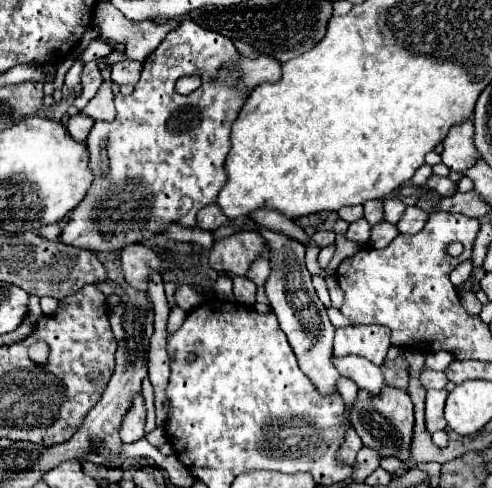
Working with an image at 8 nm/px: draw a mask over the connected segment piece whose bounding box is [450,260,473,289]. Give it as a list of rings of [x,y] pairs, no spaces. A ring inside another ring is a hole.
[[[467,260],[461,264],[459,264],[450,274],[450,281],[455,286],[455,288],[459,289],[465,281],[470,277],[472,271],[472,261]]]

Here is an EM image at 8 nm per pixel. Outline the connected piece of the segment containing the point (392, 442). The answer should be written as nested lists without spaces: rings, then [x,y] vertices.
[[[383,387],[381,395],[371,395],[367,391],[359,391],[355,399],[355,407],[351,413],[351,423],[361,437],[365,447],[377,449],[379,457],[395,457],[399,451],[409,451],[413,437],[413,403],[407,391],[395,387]]]

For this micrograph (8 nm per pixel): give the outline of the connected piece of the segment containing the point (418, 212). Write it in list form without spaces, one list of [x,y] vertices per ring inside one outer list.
[[[409,205],[403,213],[403,217],[399,219],[397,223],[397,229],[399,233],[407,233],[407,235],[413,235],[413,233],[419,233],[427,221],[427,213],[415,205]]]

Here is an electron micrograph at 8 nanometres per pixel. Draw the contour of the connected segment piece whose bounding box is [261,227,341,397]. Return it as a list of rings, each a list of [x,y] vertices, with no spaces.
[[[261,227],[261,235],[267,241],[267,247],[271,253],[271,275],[265,285],[271,309],[277,315],[279,325],[281,325],[283,333],[287,335],[289,345],[295,351],[301,371],[311,379],[311,383],[319,389],[321,395],[333,397],[337,393],[337,383],[341,379],[341,373],[333,365],[333,331],[335,331],[335,327],[331,325],[331,321],[327,317],[327,309],[319,301],[319,297],[311,285],[311,273],[305,267],[305,247],[299,241],[273,233],[265,227]]]

